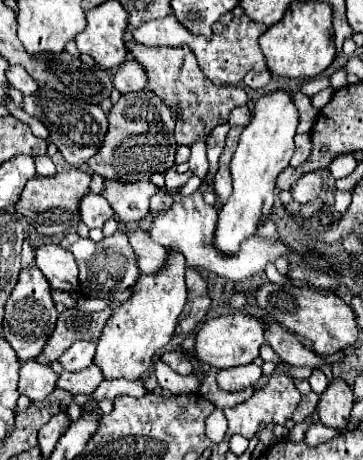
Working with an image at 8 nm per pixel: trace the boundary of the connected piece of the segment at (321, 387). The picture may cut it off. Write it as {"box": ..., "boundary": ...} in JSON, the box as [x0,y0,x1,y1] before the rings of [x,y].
{"box":[308,370,328,394],"boundary":[[[314,370],[312,376],[308,378],[308,382],[310,382],[310,386],[312,386],[312,390],[316,394],[322,394],[328,388],[328,380],[326,380],[326,376],[324,376],[322,370]]]}

